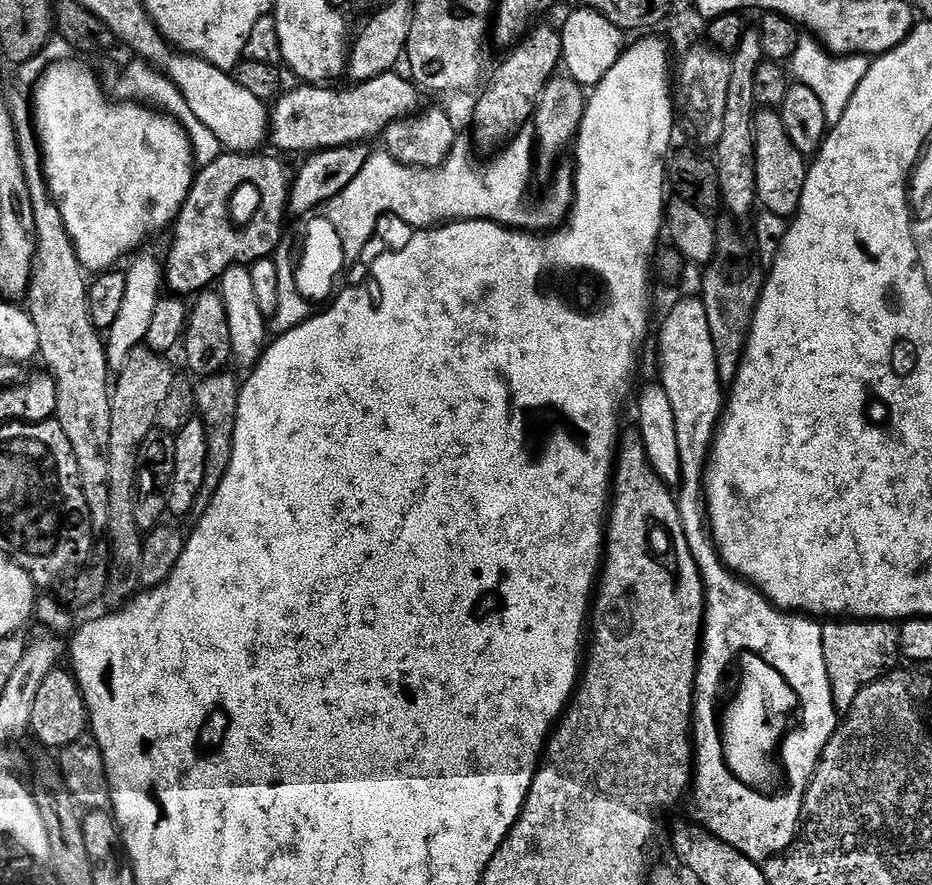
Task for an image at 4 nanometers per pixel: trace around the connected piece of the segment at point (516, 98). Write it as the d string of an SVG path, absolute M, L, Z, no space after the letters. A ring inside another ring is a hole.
M533 27L531 31L527 33L511 49L512 52L496 69L492 72L492 77L487 80L483 85L484 93L476 100L476 113L472 116L472 128L476 131L476 136L485 144L486 147L496 150L501 147L505 142L512 139L517 132L521 131L525 127L524 124L533 119L534 113L537 111L537 105L541 101L541 97L544 95L544 91L554 77L557 75L556 67L561 67L564 59L564 51L562 50L562 38L560 32L557 29L552 28L536 28Z

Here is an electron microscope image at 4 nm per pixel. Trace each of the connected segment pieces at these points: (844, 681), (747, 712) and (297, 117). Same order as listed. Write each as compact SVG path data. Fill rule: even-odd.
M832 618L822 627L822 654L836 711L846 714L854 706L854 698L858 698L866 686L897 667L896 660L901 659L900 629L895 623L882 620Z
M748 650L742 652L744 654L738 654L740 658L728 658L726 662L720 663L711 681L714 685L711 707L724 705L727 709L723 720L720 720L723 742L720 745L721 756L728 760L728 766L734 772L740 768L740 752L748 752L748 756L752 756L752 752L780 752L784 744L776 744L777 736L780 736L780 740L788 740L789 737L800 736L800 732L813 731L808 730L806 710L790 680L780 678Z
M399 71L383 72L369 80L353 83L353 88L332 88L336 86L296 86L276 97L270 108L270 144L284 152L311 154L323 148L347 148L350 144L364 144L383 137L389 124L405 119L417 111L421 89L411 79L399 76Z

